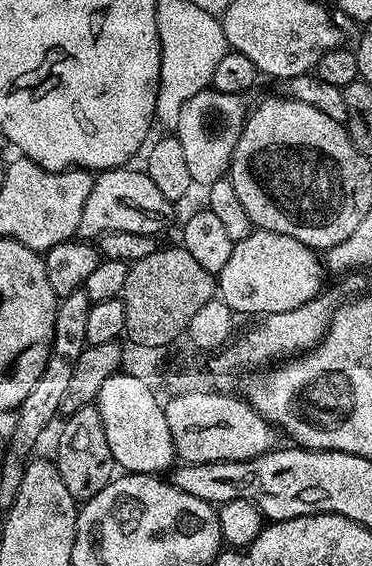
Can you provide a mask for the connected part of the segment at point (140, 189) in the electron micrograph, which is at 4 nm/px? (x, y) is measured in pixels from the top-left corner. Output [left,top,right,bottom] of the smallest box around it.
[78,167,174,239]

